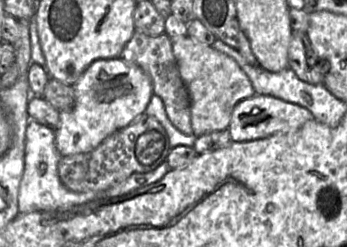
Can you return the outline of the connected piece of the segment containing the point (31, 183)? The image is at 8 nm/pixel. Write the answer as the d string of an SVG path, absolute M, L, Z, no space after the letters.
M30 119L26 127L25 167L22 180L20 182L18 196L19 213L24 214L32 211L55 211L58 209L68 209L93 199L122 196L142 186L149 185L160 180L170 170L170 167L165 160L156 169L147 173L133 173L121 183L107 190L78 193L67 189L59 178L57 165L61 158L62 156L55 145L55 131L33 119Z

